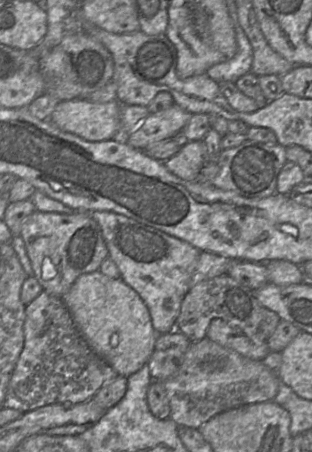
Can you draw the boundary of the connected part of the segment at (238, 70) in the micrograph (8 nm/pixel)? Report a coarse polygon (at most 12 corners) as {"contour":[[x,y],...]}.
{"contour":[[235,26],[237,51],[206,74],[217,83],[233,82],[250,72],[253,51]]}

